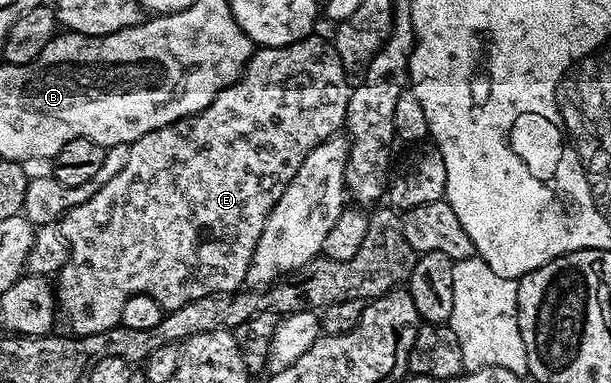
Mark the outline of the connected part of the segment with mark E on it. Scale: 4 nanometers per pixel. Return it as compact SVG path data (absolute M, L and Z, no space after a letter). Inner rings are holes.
M309 36L302 40L298 40L294 44L286 44L285 46L266 46L257 49L253 53L252 58L246 64L244 73L240 75L234 84L230 84L222 92L218 92L218 96L214 96L214 100L202 112L198 112L193 118L183 118L169 126L158 128L154 132L150 132L146 136L142 136L137 142L128 146L128 159L126 165L122 167L122 172L118 172L118 176L113 176L109 182L102 184L102 188L98 192L94 192L94 196L90 196L90 200L86 200L86 204L75 206L65 212L59 228L64 234L64 240L68 242L68 259L64 267L59 270L58 277L54 282L54 293L58 303L59 313L68 321L68 326L73 335L93 334L94 332L102 332L108 330L112 326L120 325L120 308L121 303L116 302L116 290L120 296L130 294L145 294L146 296L154 296L154 300L158 300L158 304L164 311L177 310L182 308L182 304L190 304L190 300L202 300L202 296L210 296L211 294L230 294L239 291L245 285L244 277L252 263L254 256L254 248L258 248L258 236L262 236L262 224L266 224L266 216L270 216L270 212L274 208L274 204L278 204L278 196L282 196L282 192L286 192L286 184L290 184L290 180L294 180L294 172L298 172L298 168L302 168L302 160L306 160L306 156L310 156L310 152L314 152L314 148L318 148L318 144L322 144L328 138L337 137L341 133L342 127L345 125L348 117L348 95L350 93L350 75L344 70L342 60L338 56L335 45L331 41L328 42L324 38L316 38L317 36Z

